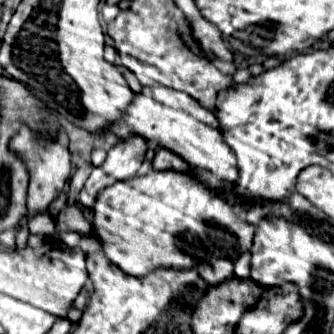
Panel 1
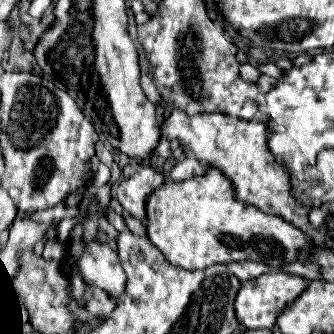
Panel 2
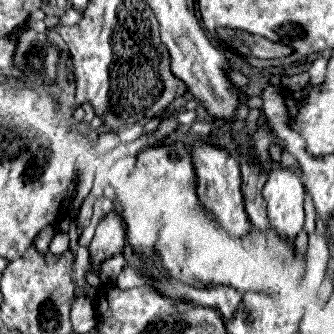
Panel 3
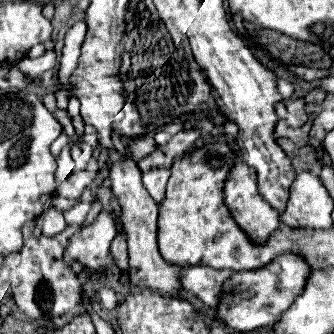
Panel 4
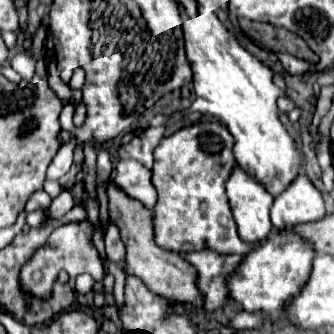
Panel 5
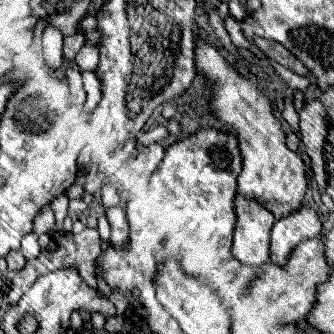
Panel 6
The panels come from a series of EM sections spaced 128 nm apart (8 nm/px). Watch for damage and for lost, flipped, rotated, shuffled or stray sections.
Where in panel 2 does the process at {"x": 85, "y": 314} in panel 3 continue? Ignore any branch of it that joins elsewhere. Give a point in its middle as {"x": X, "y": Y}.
{"x": 100, "y": 265}

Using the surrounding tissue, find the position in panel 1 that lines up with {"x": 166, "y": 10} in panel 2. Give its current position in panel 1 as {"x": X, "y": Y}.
{"x": 127, "y": 0}

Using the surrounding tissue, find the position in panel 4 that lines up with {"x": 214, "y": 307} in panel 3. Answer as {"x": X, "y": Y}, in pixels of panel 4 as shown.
{"x": 193, "y": 288}

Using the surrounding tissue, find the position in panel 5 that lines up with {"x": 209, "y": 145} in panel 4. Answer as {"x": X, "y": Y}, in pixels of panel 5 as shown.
{"x": 190, "y": 130}

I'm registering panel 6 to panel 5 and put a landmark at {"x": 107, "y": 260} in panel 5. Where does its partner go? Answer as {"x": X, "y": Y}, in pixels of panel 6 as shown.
{"x": 119, "y": 286}

